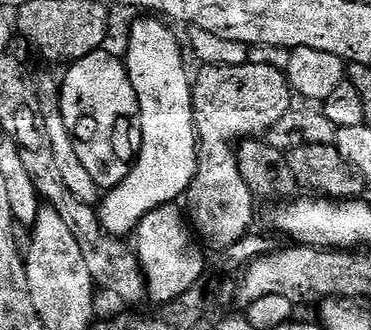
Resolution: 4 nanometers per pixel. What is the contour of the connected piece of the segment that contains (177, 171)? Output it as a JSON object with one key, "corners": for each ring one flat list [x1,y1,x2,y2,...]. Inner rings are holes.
{"corners":[[139,18,131,25,131,38,125,55,129,82,133,82,139,103,143,145,131,173,102,197,97,208,103,229,120,238,130,237,153,210,176,203,191,187,195,173,199,171,191,97,193,76,190,71,187,73,183,48,162,19,143,19,147,20]]}

